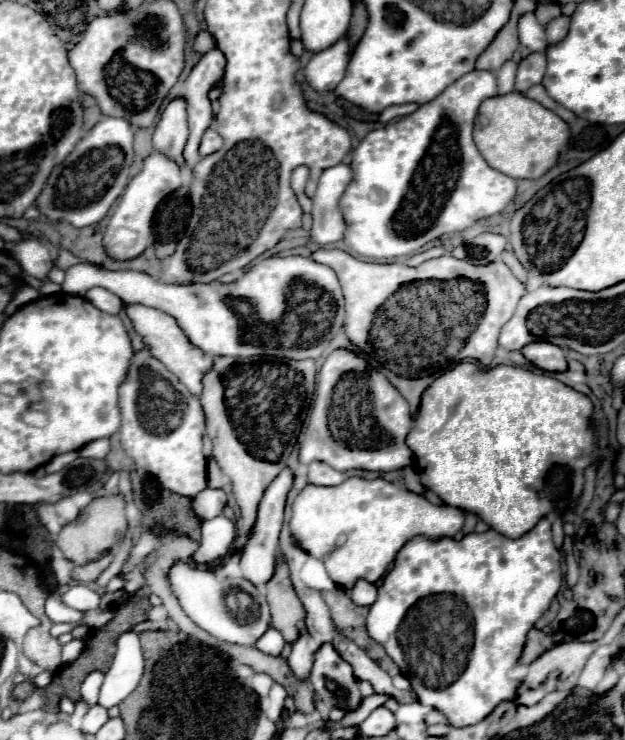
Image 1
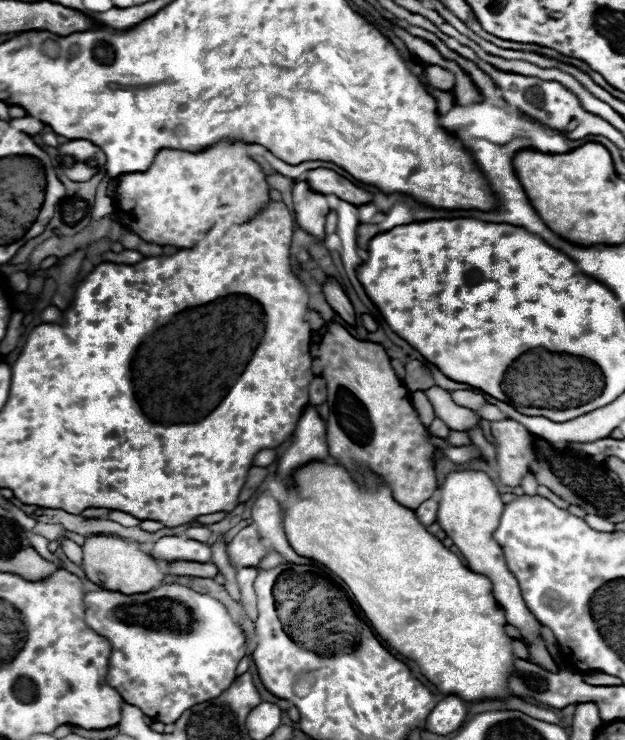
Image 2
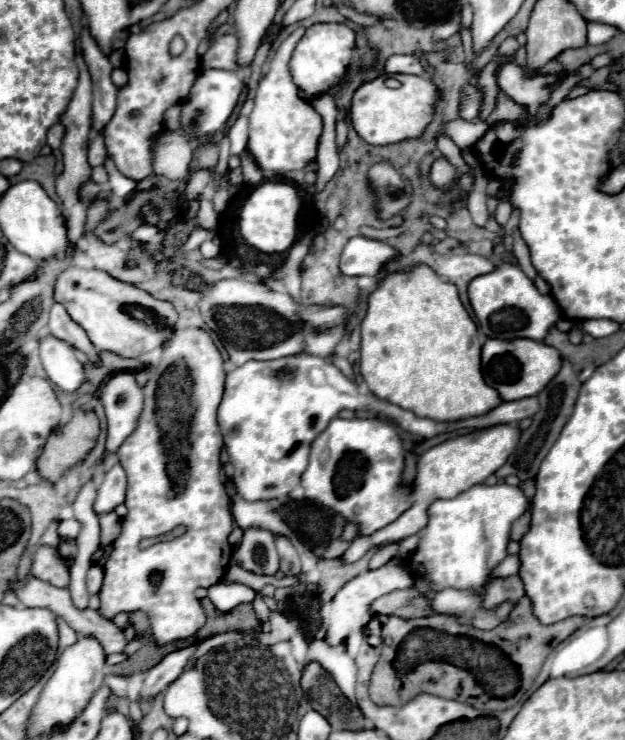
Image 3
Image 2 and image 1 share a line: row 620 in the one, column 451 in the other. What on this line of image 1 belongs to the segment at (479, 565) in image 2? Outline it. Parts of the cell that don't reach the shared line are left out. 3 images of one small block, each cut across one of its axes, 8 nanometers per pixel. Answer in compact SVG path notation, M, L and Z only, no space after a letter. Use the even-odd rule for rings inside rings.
M354 476L342 482L340 486L330 486L330 488L308 484L292 504L290 536L296 548L324 562L330 578L340 588L350 590L360 578L368 582L378 582L386 574L390 562L394 562L400 548L414 536L426 536L430 540L454 538L460 532L462 524L464 524L464 512L454 506L434 506L424 496L408 492L400 484L386 482L384 478L366 480Z

